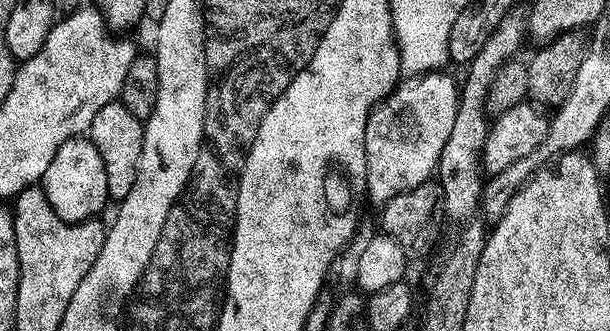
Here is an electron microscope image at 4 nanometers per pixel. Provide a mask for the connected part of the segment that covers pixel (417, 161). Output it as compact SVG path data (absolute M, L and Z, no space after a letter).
M446 71L424 73L403 80L371 109L368 123L364 127L364 151L366 197L374 200L375 206L381 207L388 199L396 199L396 195L404 195L404 191L412 191L412 187L420 187L420 183L435 176L440 151L444 151L444 143L448 143L448 134L451 133L456 120L459 92L459 82L454 82Z

